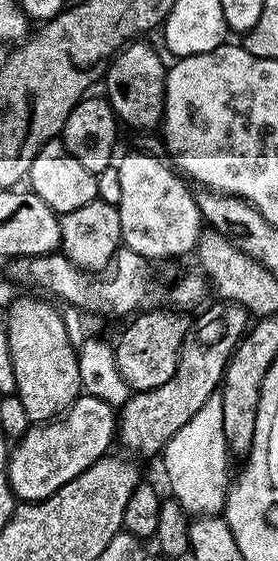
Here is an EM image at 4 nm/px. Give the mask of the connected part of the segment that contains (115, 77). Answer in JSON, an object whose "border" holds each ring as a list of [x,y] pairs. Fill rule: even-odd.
{"border":[[[131,41],[115,55],[114,60],[110,62],[110,68],[106,70],[104,84],[106,91],[104,97],[110,103],[110,108],[114,110],[114,116],[118,118],[119,124],[123,128],[131,127],[137,133],[154,133],[163,126],[164,116],[166,113],[166,73],[167,64],[162,64],[162,59],[158,56],[158,51],[146,41]]]}

